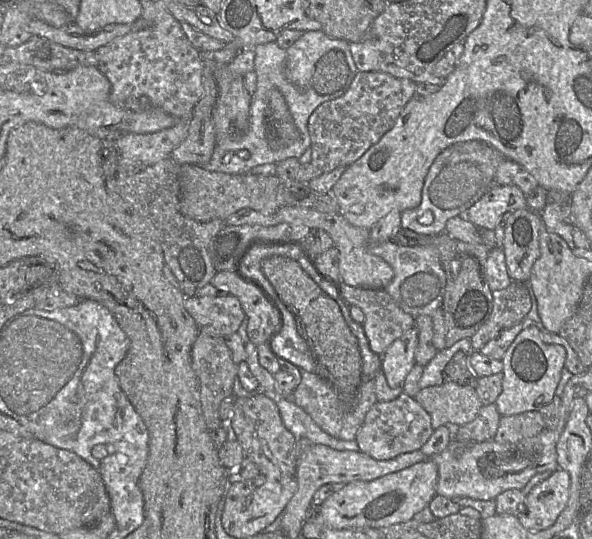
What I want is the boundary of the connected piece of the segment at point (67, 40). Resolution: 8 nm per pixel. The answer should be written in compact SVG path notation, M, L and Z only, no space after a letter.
M139 18L129 24L109 24L99 30L86 31L75 23L56 28L43 21L32 20L28 24L28 30L32 36L45 37L66 47L82 51L96 51L118 37L147 29L150 26L149 21Z

